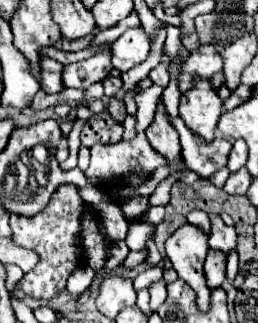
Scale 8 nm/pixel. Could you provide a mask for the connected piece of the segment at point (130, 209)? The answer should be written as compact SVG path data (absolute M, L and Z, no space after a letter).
M130 199L130 201L122 201L120 205L122 205L122 209L124 209L124 215L126 215L128 219L134 219L136 215L140 217L142 213L146 213L146 211L150 209L150 205L148 205L148 199Z

